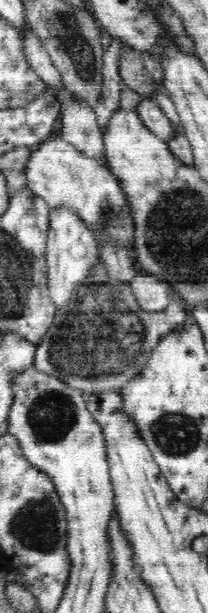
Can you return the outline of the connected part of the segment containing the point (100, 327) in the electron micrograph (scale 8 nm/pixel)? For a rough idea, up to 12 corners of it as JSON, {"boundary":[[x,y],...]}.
{"boundary":[[104,262],[35,346],[36,370],[121,390],[191,314],[139,309]]}

